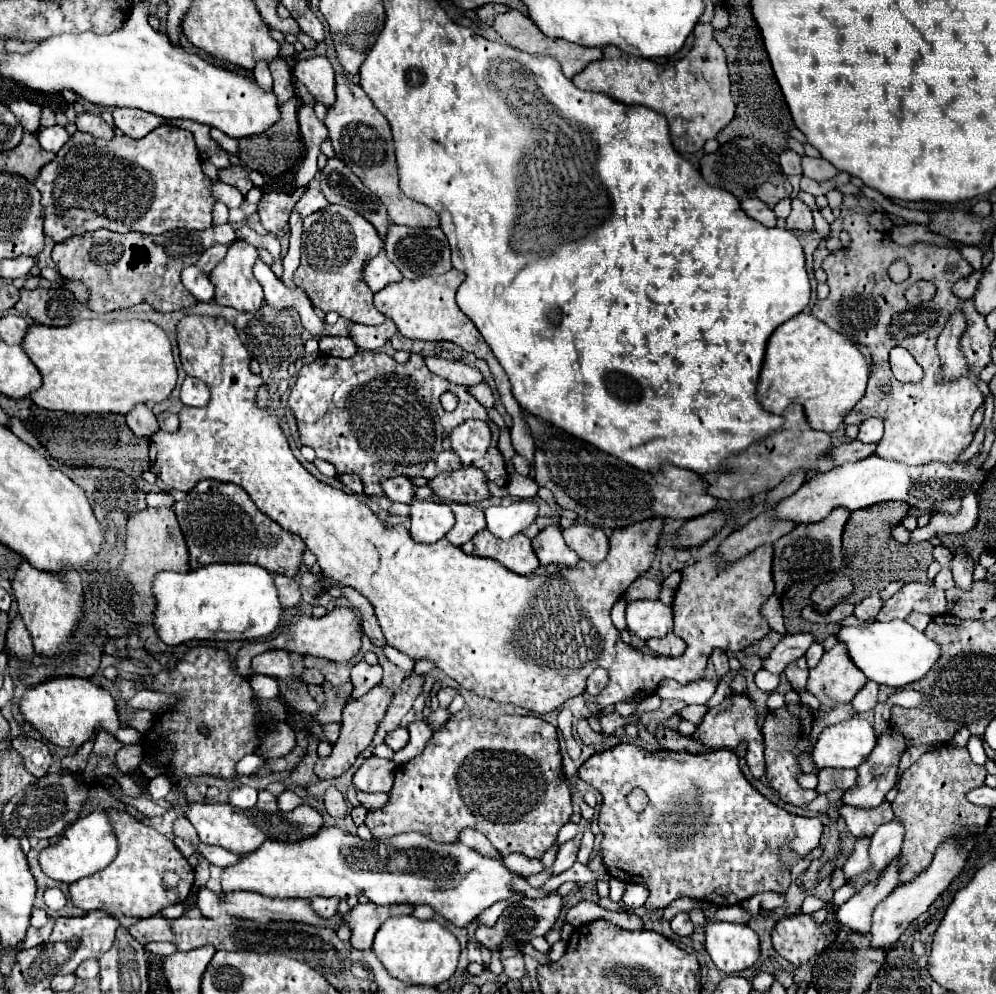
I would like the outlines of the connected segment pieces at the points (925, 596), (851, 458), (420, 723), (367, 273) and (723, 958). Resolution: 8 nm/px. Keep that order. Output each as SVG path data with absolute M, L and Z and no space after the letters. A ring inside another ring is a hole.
M910 582L904 584L878 612L876 620L888 622L894 618L906 618L910 612L922 612L928 616L938 616L946 612L944 592L932 584Z
M852 440L836 448L830 448L828 456L834 460L834 466L842 466L846 462L858 462L858 460L868 458L870 454L874 454L874 448L876 444L862 444L858 440Z
M422 718L422 720L414 720L410 726L408 726L408 732L410 732L410 744L402 750L398 750L394 754L394 764L406 764L408 760L412 760L414 756L422 754L422 750L426 748L428 740L432 738L432 726L430 726L430 718Z
M382 250L378 256L374 256L374 258L366 264L366 268L364 268L364 280L366 280L366 284L370 286L372 292L378 292L378 290L382 290L384 286L388 286L388 284L392 284L392 282L400 282L400 280L402 280L402 274L400 274L400 270L388 260L388 256L386 256L384 250Z
M712 922L704 928L706 952L722 972L752 968L760 958L760 942L748 924Z

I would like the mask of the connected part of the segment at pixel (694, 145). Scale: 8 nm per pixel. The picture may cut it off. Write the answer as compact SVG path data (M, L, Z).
M696 24L696 42L692 50L670 66L660 66L648 58L626 54L616 46L602 48L604 56L588 64L572 82L582 90L602 92L624 104L638 104L652 108L666 116L670 126L672 144L680 154L692 154L702 150L704 142L716 138L716 134L734 118L736 104L730 96L730 78L726 66L726 54L722 46L712 38L710 24Z

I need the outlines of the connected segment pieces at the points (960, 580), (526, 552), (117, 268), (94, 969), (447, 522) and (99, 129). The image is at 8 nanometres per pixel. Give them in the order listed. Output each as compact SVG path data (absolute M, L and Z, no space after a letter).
M958 548L950 560L950 570L954 574L954 582L958 588L966 590L966 588L972 588L972 570L974 570L974 562L972 558L962 550Z
M482 530L470 542L462 546L466 554L472 556L486 556L498 560L508 570L516 574L530 574L538 568L538 556L532 550L532 542L522 532L510 540L500 540L492 536L492 532Z
M230 224L210 226L204 230L176 228L160 236L150 236L142 232L118 234L106 228L84 232L80 236L70 236L52 250L52 260L58 272L68 280L80 280L90 290L88 308L104 314L112 310L132 308L140 302L148 302L156 312L174 312L182 308L192 308L198 300L186 289L180 272L186 266L196 264L196 260L214 244L232 244L236 232Z
M84 960L78 970L76 970L76 976L78 978L96 978L100 972L100 966L96 960Z
M414 500L410 504L410 520L412 520L412 538L416 542L438 542L446 536L448 530L454 526L454 512L446 502L428 502L428 500Z
M80 112L76 116L76 126L78 126L80 132L88 132L88 134L92 134L96 138L106 138L106 140L114 138L114 128L108 126L100 118L100 114L94 114L94 112Z

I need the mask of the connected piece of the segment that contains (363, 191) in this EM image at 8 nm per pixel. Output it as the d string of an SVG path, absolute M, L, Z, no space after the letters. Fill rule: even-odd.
M328 158L328 164L320 172L320 184L330 204L342 204L360 212L376 226L382 238L386 236L390 218L386 214L384 204L358 180L358 176L350 168L344 166L342 160Z

